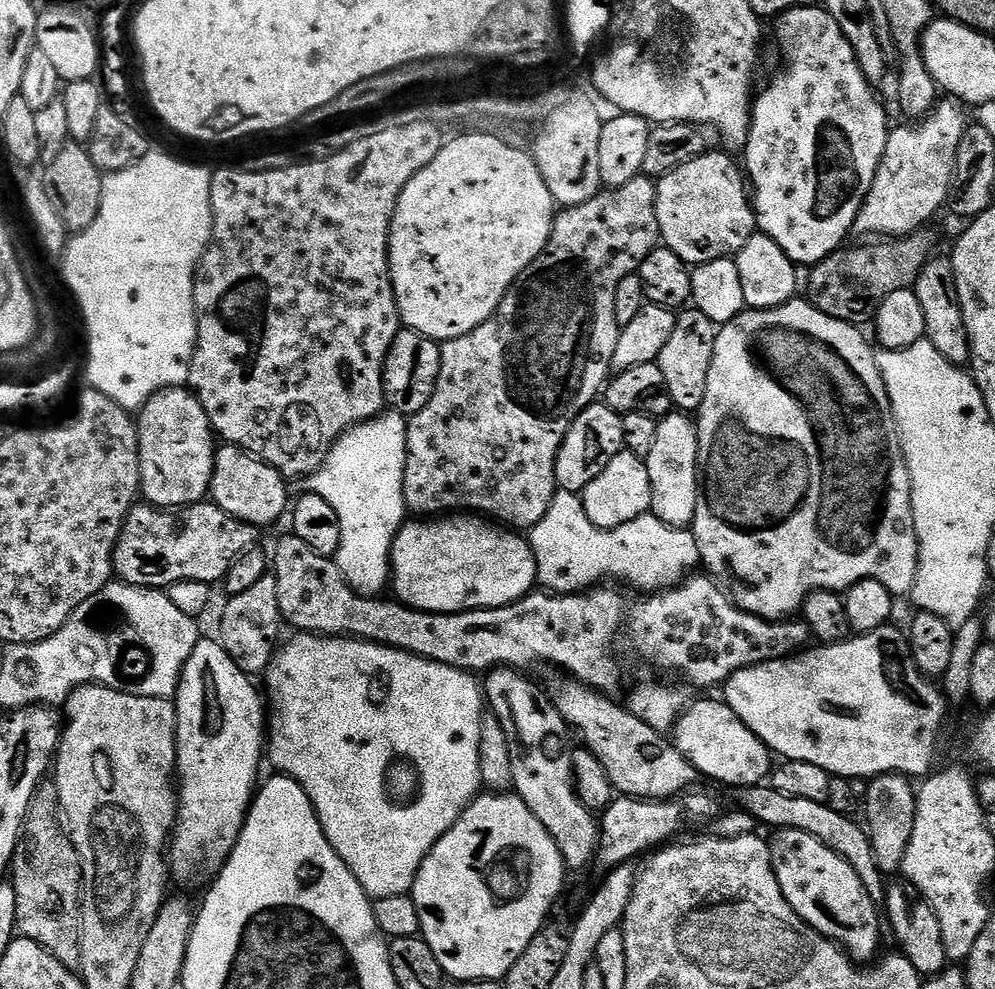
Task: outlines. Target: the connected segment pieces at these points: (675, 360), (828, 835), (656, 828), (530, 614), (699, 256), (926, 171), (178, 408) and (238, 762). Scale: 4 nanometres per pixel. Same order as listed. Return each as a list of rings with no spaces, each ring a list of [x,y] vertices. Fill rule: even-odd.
[[[695,307],[681,311],[676,318],[674,334],[670,334],[658,361],[673,405],[681,413],[699,413],[702,398],[706,398],[706,378],[710,378],[710,362],[714,362],[714,346],[718,325]]]
[[[763,784],[754,787],[735,788],[731,791],[732,798],[738,802],[739,809],[746,811],[755,817],[759,825],[772,827],[772,830],[782,828],[802,830],[803,833],[816,837],[824,846],[828,846],[840,857],[846,858],[850,866],[854,866],[854,872],[861,878],[866,892],[870,894],[871,901],[882,908],[885,904],[887,892],[883,873],[876,864],[873,856],[872,844],[869,841],[867,831],[860,827],[843,811],[828,804],[813,802],[806,798],[790,798],[789,795],[779,794],[771,785]]]
[[[689,790],[683,795],[675,796],[671,800],[635,800],[629,796],[617,795],[609,808],[604,809],[599,817],[600,844],[596,848],[595,867],[611,870],[619,868],[620,865],[635,861],[635,856],[639,852],[643,854],[651,853],[661,846],[667,845],[669,841],[679,832],[684,832],[687,828],[700,828],[703,824],[711,825],[713,821],[721,815],[720,800],[716,796],[711,796],[708,792],[698,792],[699,790]]]
[[[285,534],[276,544],[274,575],[278,582],[278,606],[283,623],[293,624],[297,633],[370,640],[373,644],[385,644],[387,648],[397,648],[412,656],[473,674],[484,674],[493,668],[505,666],[528,670],[537,660],[540,664],[553,664],[571,679],[605,694],[616,693],[622,680],[622,668],[616,652],[628,660],[641,660],[660,672],[681,676],[696,688],[712,688],[715,684],[723,685],[738,670],[771,660],[783,660],[785,656],[807,649],[810,644],[808,625],[803,619],[764,620],[750,614],[738,607],[727,591],[708,574],[689,575],[675,588],[651,594],[623,592],[620,589],[623,587],[608,582],[568,595],[533,590],[513,604],[478,612],[419,612],[392,598],[384,600],[361,596],[346,582],[335,559],[310,550],[302,538]]]
[[[709,150],[703,156],[695,156],[656,180],[656,209],[663,247],[678,254],[689,266],[734,258],[758,228],[741,165],[737,161],[736,165],[727,151],[719,151]]]
[[[944,102],[937,103],[936,107],[931,109],[923,117],[924,120],[921,124],[904,124],[901,128],[893,127],[888,134],[888,141],[886,142],[886,150],[882,154],[882,162],[880,163],[880,169],[878,170],[878,174],[874,178],[874,182],[870,186],[870,194],[866,198],[866,202],[860,208],[860,213],[858,214],[858,218],[856,219],[856,226],[854,229],[855,235],[860,235],[864,237],[860,238],[903,238],[906,236],[911,236],[912,233],[921,231],[925,227],[924,224],[928,219],[931,218],[932,215],[935,214],[936,211],[941,207],[942,209],[947,205],[948,202],[948,194],[952,191],[952,185],[954,183],[954,177],[956,174],[956,155],[958,154],[958,146],[962,142],[962,138],[964,137],[964,133],[968,131],[970,127],[970,121],[964,117],[965,109],[961,107],[959,103],[956,102],[948,102],[952,104],[944,104]]]
[[[181,386],[154,394],[138,413],[138,435],[140,486],[147,503],[175,510],[201,503],[209,495],[218,444],[195,392]]]
[[[201,638],[190,650],[186,666],[176,688],[176,775],[178,799],[176,801],[176,827],[170,837],[166,855],[173,877],[192,880],[207,872],[219,873],[224,861],[234,850],[244,829],[249,807],[258,788],[256,775],[260,772],[260,756],[266,752],[266,704],[260,701],[253,677],[243,672],[226,654],[219,639]]]

